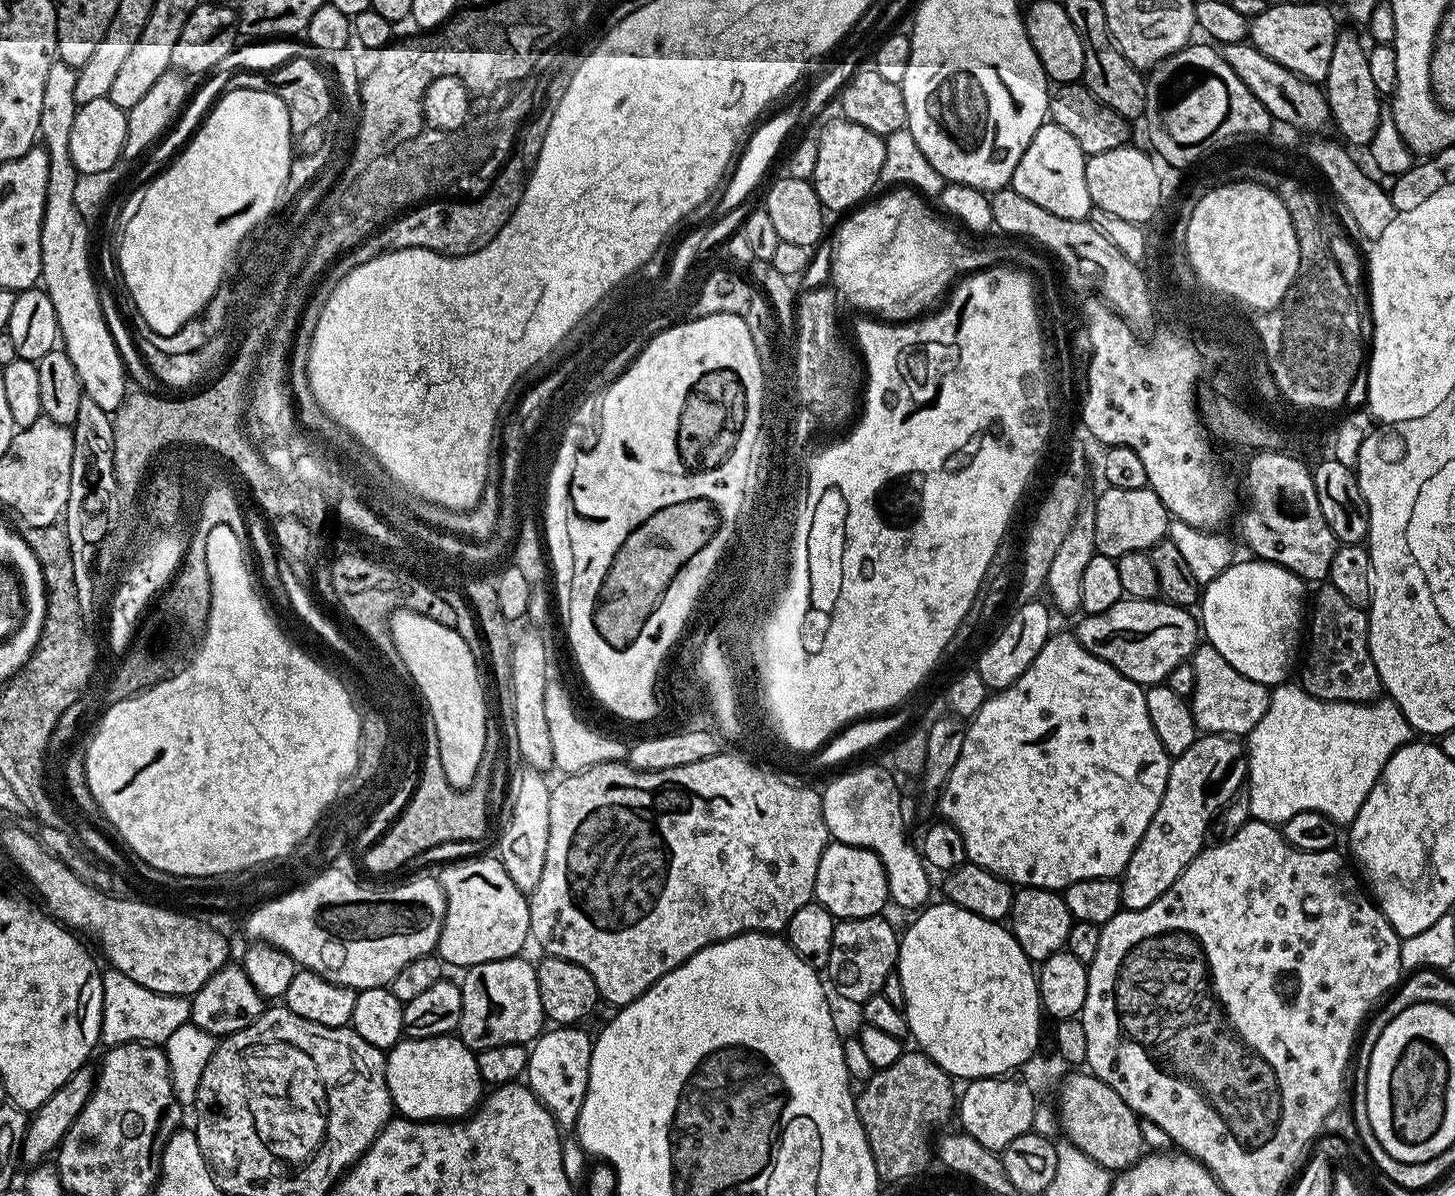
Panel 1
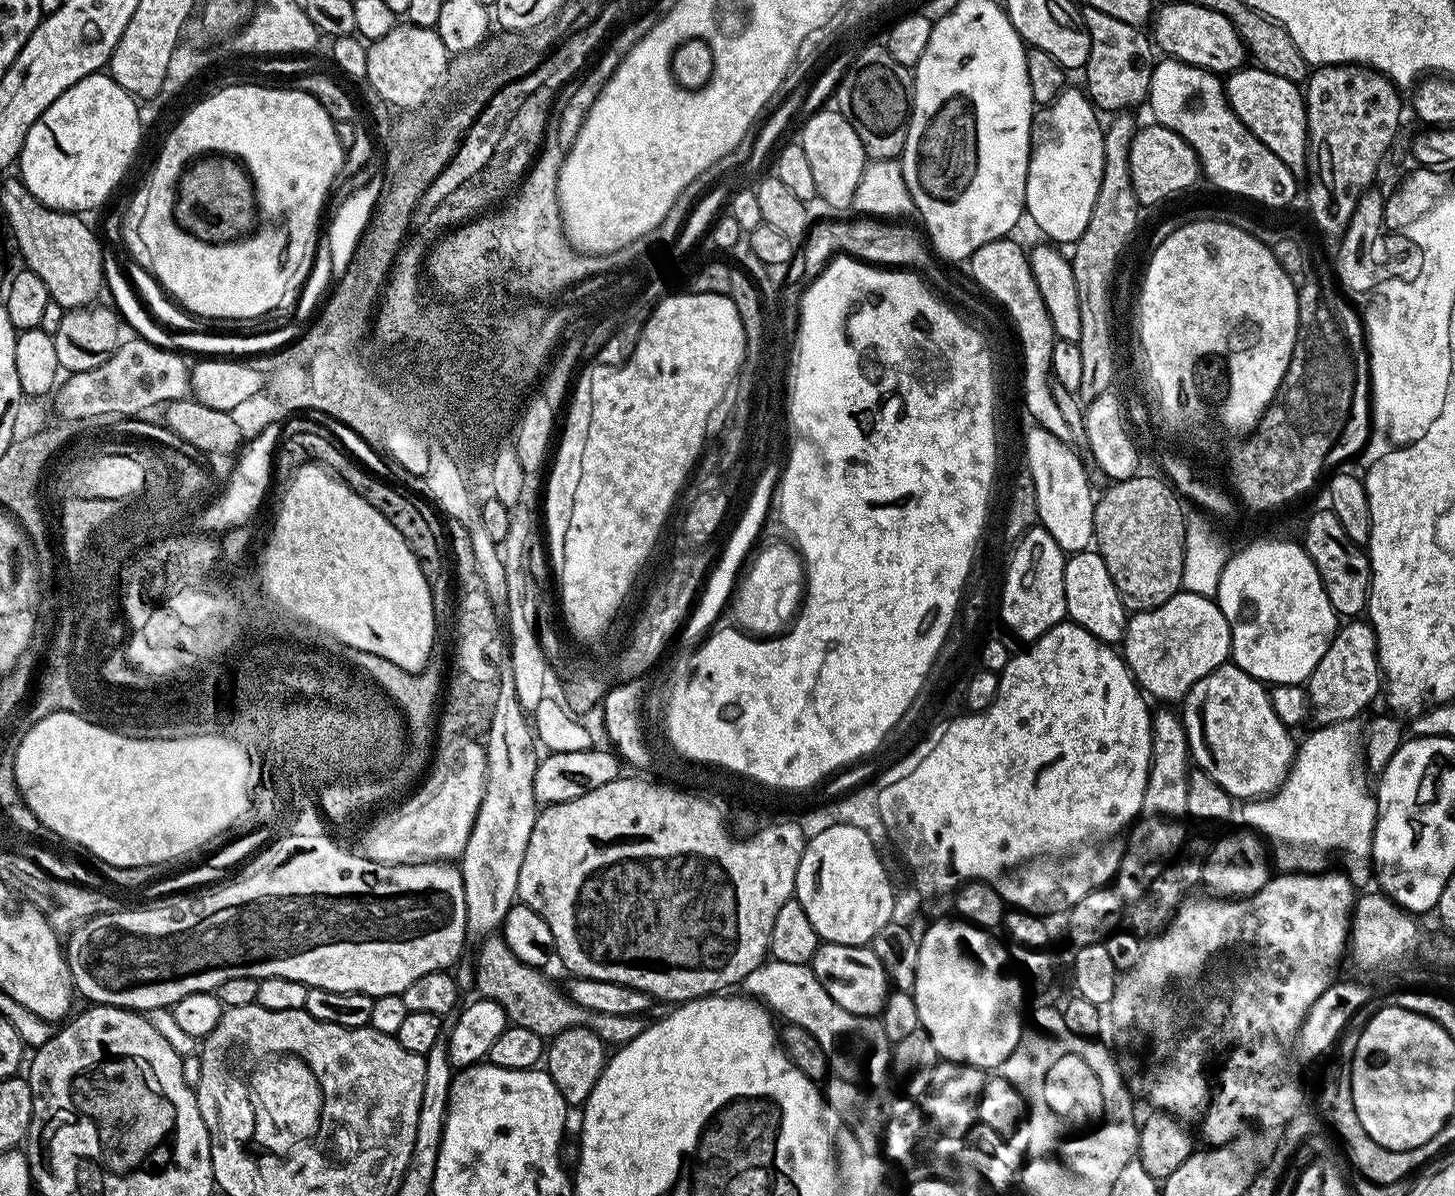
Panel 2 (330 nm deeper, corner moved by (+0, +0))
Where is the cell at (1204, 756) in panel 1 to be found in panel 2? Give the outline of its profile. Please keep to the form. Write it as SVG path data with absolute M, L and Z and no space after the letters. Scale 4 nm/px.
M1356 618L1337 631L1336 637L1330 642L1326 654L1314 666L1314 670L1308 676L1306 681L1306 691L1308 694L1308 703L1311 711L1316 716L1316 724L1323 726L1325 724L1337 724L1343 720L1357 719L1372 704L1372 699L1382 692L1382 673L1380 670L1380 659L1376 653L1376 635L1372 625L1363 619Z

